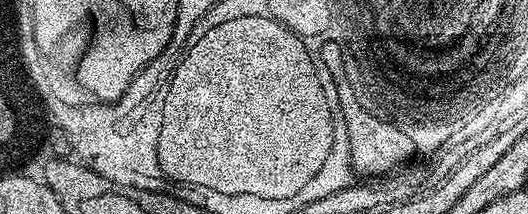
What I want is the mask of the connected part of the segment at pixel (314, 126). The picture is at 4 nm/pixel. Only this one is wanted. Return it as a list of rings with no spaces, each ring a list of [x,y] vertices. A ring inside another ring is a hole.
[[[231,21],[231,25],[219,25],[215,33],[207,33],[207,37],[203,37],[203,41],[199,41],[199,45],[191,49],[191,57],[180,62],[183,69],[179,69],[179,73],[172,73],[175,85],[171,85],[171,97],[167,97],[167,117],[163,121],[160,141],[160,157],[168,173],[175,174],[175,177],[182,178],[197,188],[211,185],[211,189],[227,189],[227,193],[267,193],[267,197],[285,197],[296,193],[303,182],[319,169],[320,162],[326,159],[331,138],[329,95],[324,82],[322,85],[319,79],[318,66],[307,61],[303,45],[299,45],[299,41],[295,41],[295,37],[287,33],[287,29],[271,25],[271,21]]]

